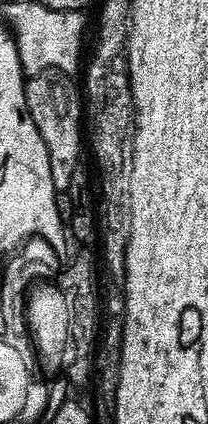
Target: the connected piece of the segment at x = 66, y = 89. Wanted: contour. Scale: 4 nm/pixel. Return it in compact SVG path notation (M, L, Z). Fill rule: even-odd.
M49 69L41 71L39 75L33 75L25 82L26 105L30 109L30 117L34 117L34 125L42 137L42 141L48 150L50 157L50 177L54 181L57 192L64 193L71 188L74 173L81 166L80 163L80 101L82 105L81 88L72 84L68 75L63 75L63 70Z

